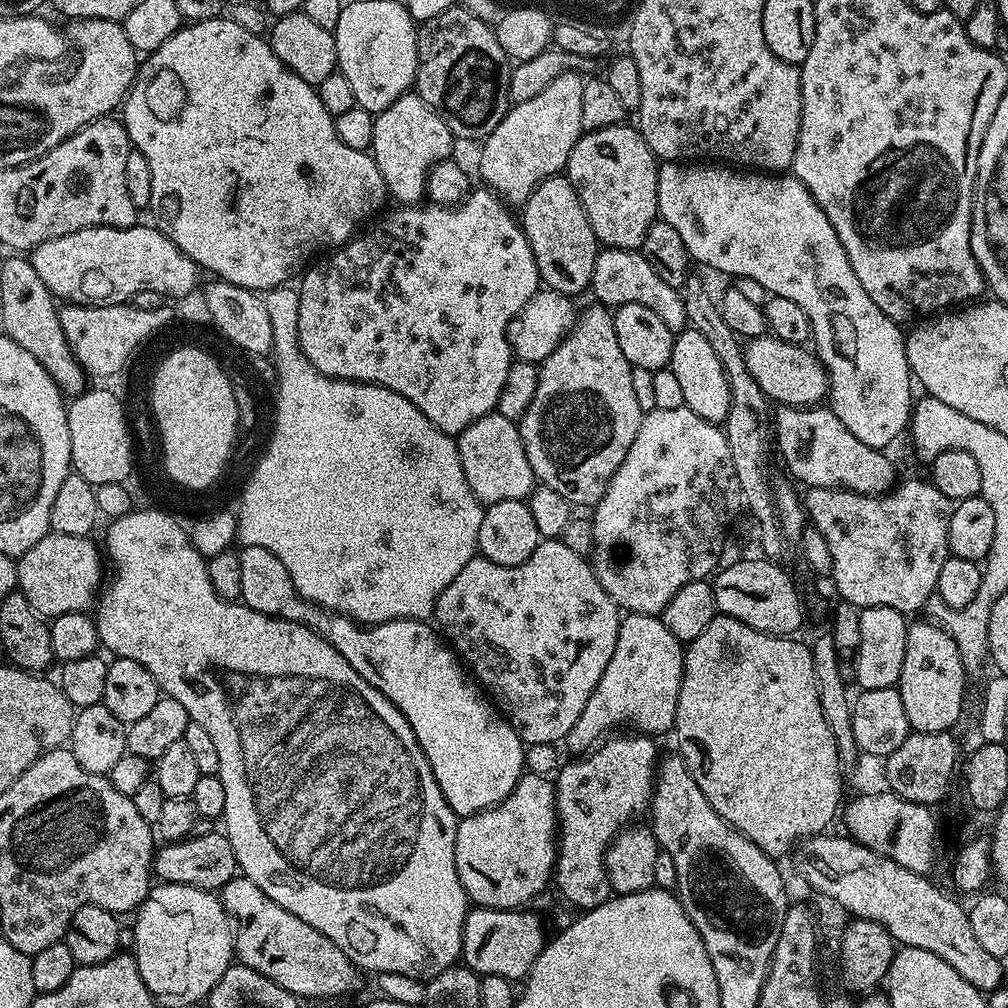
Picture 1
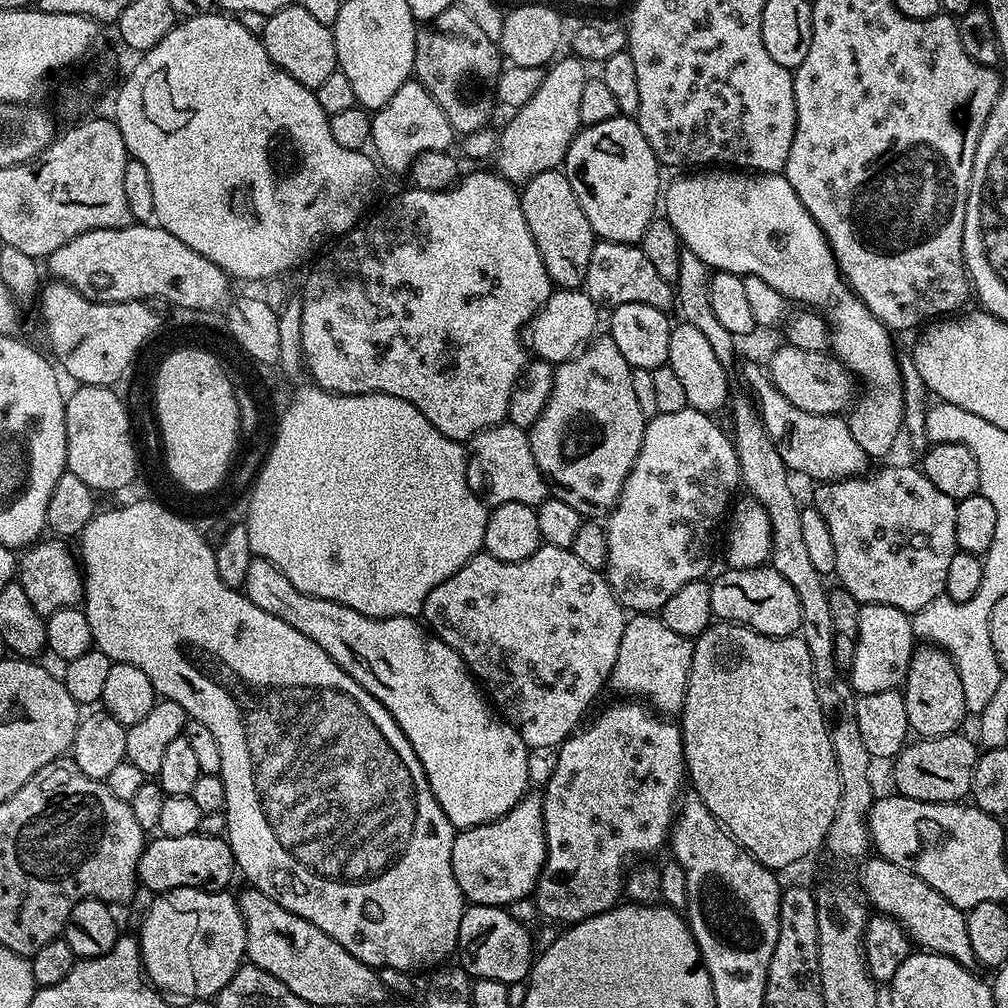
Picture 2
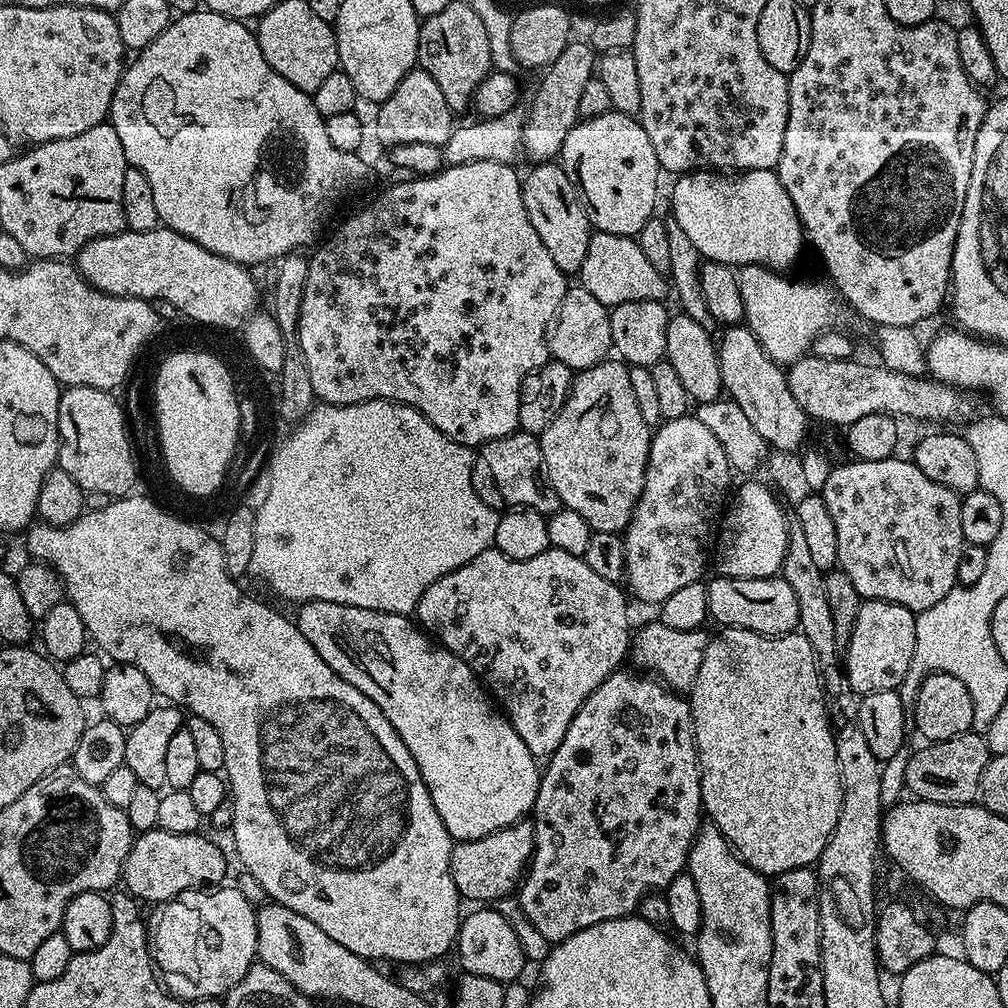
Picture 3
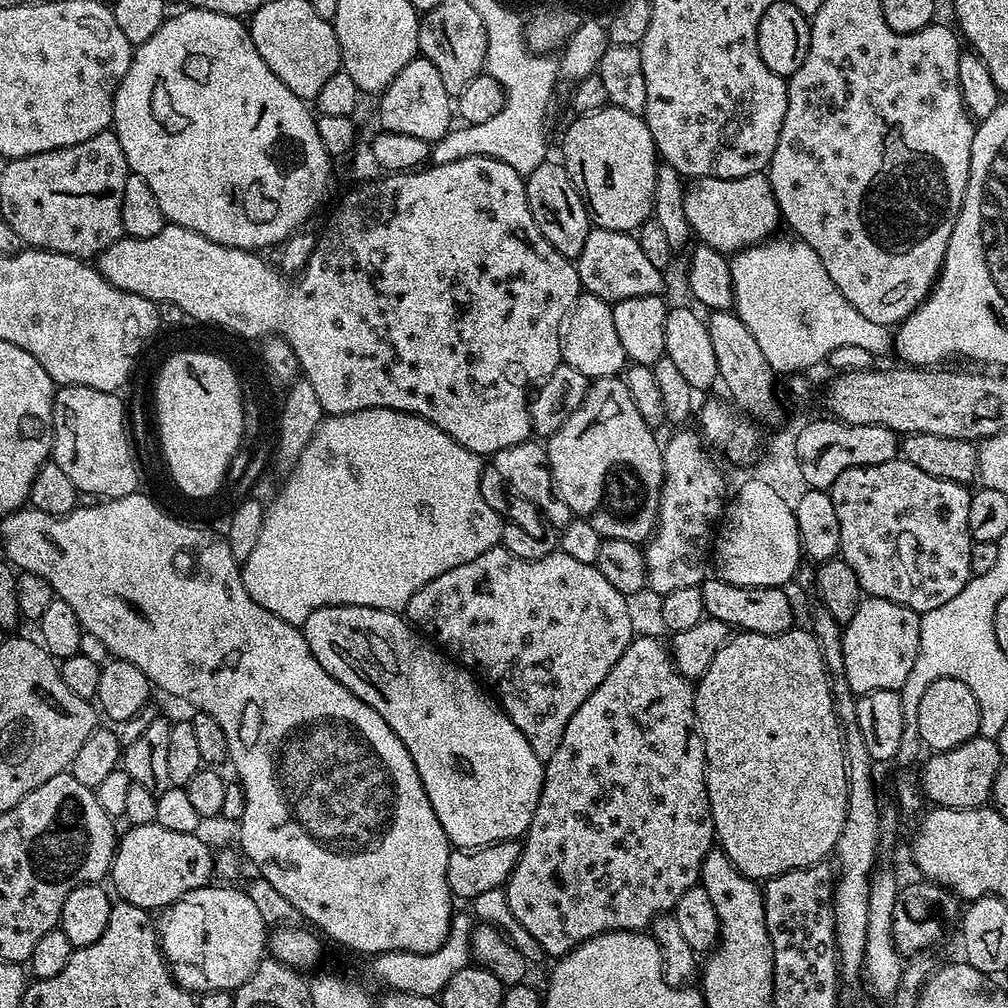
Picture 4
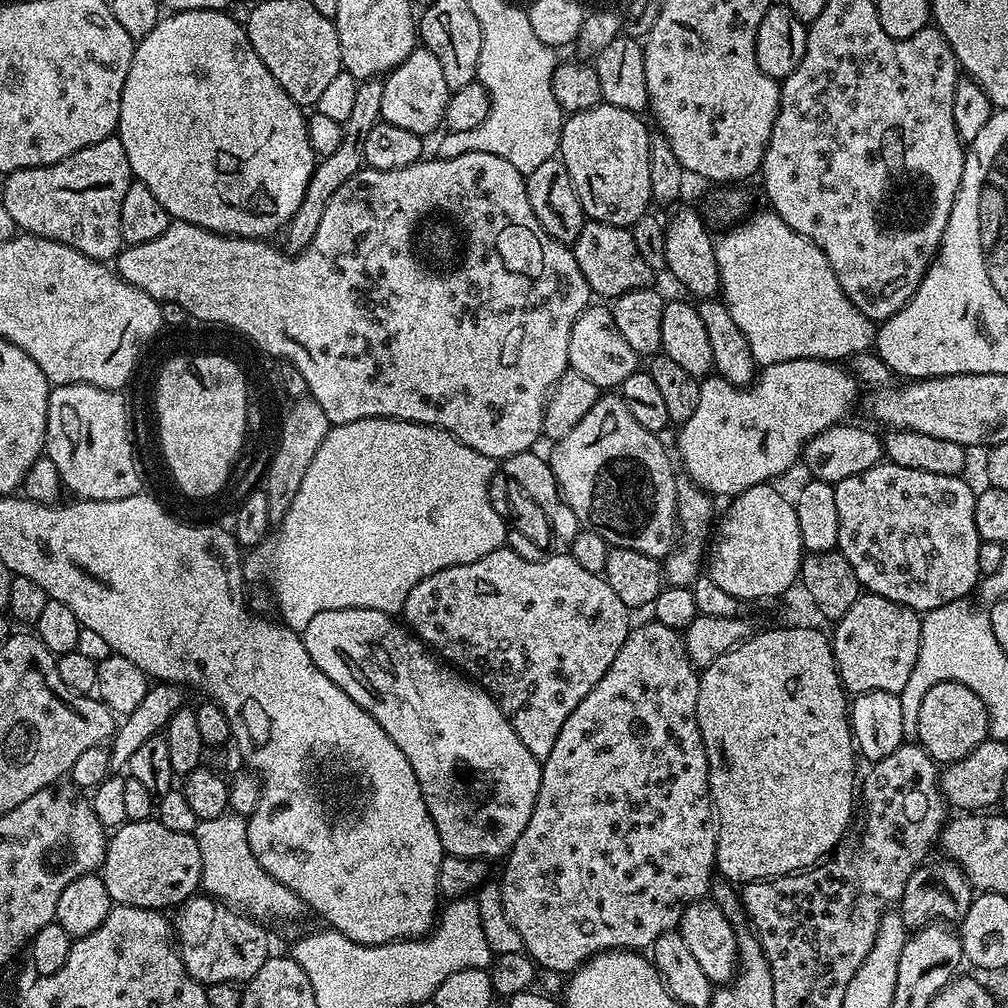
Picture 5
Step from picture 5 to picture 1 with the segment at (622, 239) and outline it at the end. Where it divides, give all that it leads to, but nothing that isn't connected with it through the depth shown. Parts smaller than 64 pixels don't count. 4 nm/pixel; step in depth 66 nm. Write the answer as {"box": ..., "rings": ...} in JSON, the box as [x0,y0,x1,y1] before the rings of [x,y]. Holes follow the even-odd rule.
{"box":[590,248,688,334],"rings":[[[604,248],[597,251],[594,262],[594,274],[590,292],[595,303],[603,304],[609,310],[615,310],[627,304],[646,306],[646,310],[654,310],[668,329],[679,334],[688,328],[686,306],[681,289],[670,286],[658,278],[658,273],[650,267],[650,262],[638,250],[631,248]]]}

